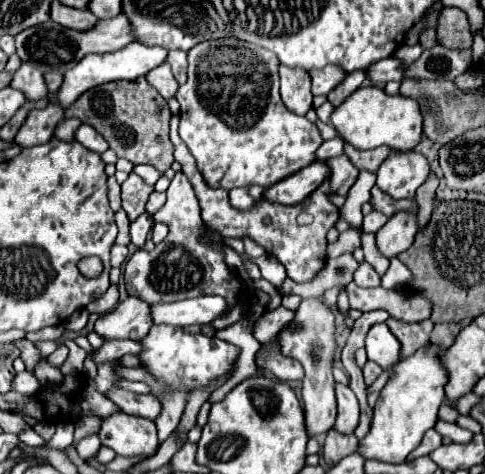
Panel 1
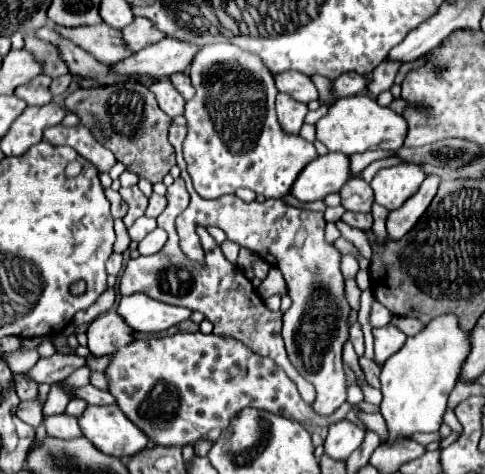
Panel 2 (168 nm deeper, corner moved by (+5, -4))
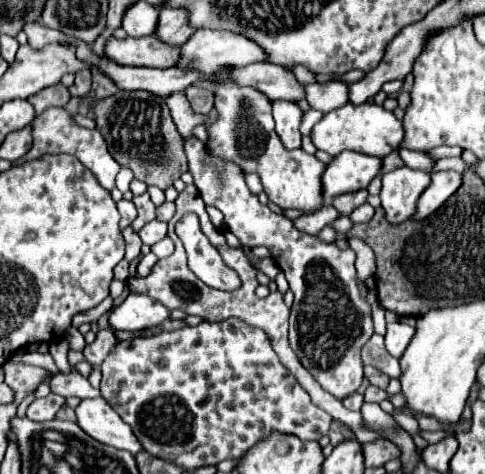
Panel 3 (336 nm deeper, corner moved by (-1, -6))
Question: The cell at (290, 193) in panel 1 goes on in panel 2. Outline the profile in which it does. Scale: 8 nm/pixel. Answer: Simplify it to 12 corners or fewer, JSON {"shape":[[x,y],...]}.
{"shape":[[328,152],[292,188],[302,202],[324,200],[350,176],[350,158]]}

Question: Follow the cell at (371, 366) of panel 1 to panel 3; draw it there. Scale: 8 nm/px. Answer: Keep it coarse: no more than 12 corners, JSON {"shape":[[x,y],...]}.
{"shape":[[364,366],[364,376],[378,388],[388,386],[388,376],[374,366]]}

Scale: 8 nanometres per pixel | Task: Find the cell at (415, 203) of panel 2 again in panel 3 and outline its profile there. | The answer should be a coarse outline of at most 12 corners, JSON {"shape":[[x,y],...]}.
{"shape":[[458,172],[432,174],[412,220],[430,216],[462,184]]}

